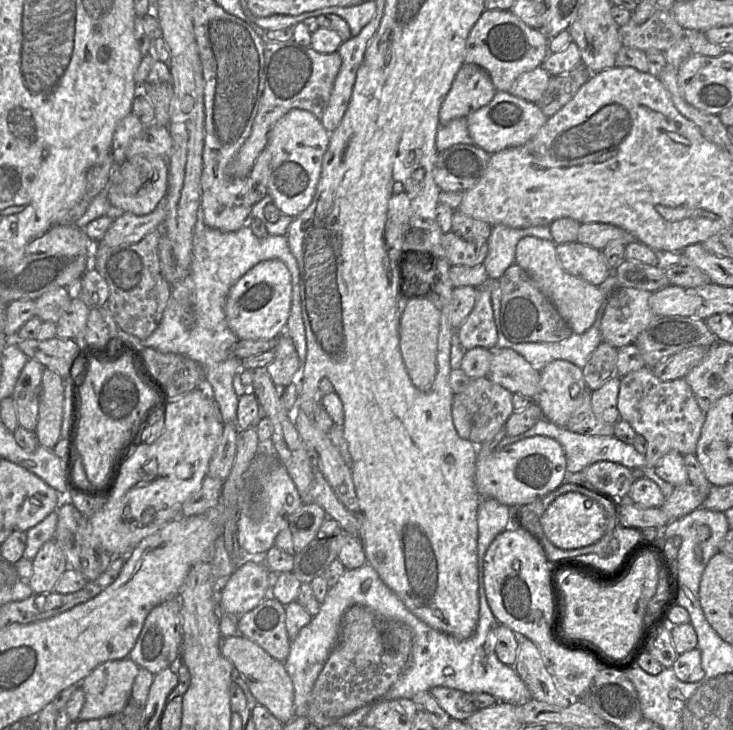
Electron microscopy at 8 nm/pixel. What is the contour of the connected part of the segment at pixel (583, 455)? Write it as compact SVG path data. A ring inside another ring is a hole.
M541 418L530 429L521 434L515 436L505 436L497 444L496 449L503 448L511 443L535 435L542 435L553 438L562 446L566 457L566 469L568 473L581 472L585 467L595 462L610 461L621 464L631 470L641 470L644 477L649 478L659 486L665 499L669 498L671 496L671 493L673 492L674 486L672 484L670 486L667 486L666 481L661 479L657 480L657 474L654 468L646 466L645 456L640 454L633 445L624 443L623 441L616 438L614 435L589 436L575 433L566 429L565 427L559 427L546 420L545 418Z

